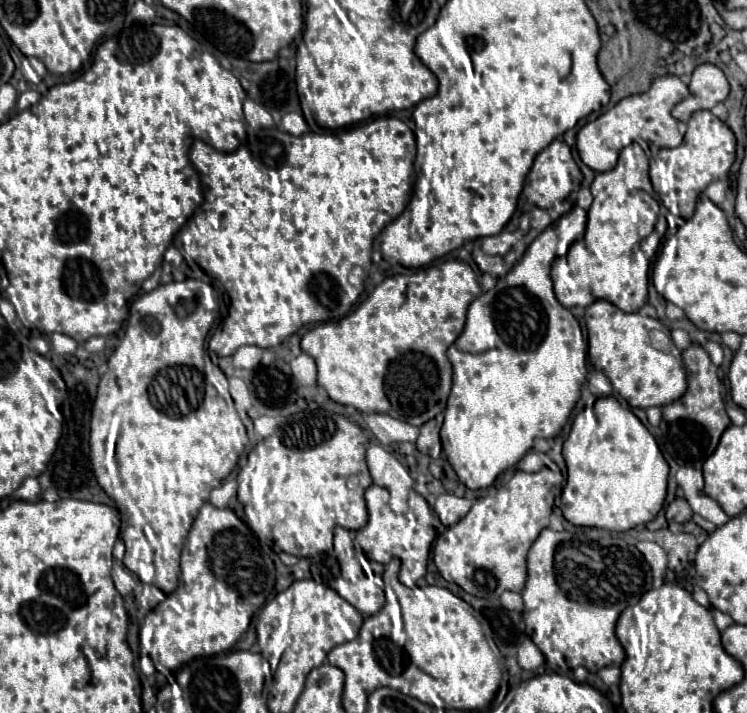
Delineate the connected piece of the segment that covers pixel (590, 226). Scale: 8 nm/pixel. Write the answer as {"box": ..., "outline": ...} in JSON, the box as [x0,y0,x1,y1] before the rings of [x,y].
{"box":[555,144,659,312],"outline":[[[631,144],[621,152],[617,166],[609,172],[601,172],[595,176],[591,184],[593,204],[587,212],[587,230],[577,250],[567,252],[567,264],[571,280],[555,280],[555,296],[557,300],[567,306],[589,306],[599,298],[609,300],[623,312],[637,312],[647,302],[647,288],[649,288],[649,269],[659,248],[659,240],[647,240],[655,230],[657,216],[659,216],[659,202],[653,192],[649,180],[649,158],[639,144]]]}

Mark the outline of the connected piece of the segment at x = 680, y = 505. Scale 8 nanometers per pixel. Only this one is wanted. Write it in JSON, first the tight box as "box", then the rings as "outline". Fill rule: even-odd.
{"box":[667,498,693,524],"outline":[[[677,498],[677,500],[673,500],[669,506],[667,506],[667,520],[669,522],[679,522],[679,524],[683,524],[683,522],[689,522],[691,518],[693,518],[693,510],[691,510],[691,506],[687,504],[687,500],[683,500],[683,498]]]}

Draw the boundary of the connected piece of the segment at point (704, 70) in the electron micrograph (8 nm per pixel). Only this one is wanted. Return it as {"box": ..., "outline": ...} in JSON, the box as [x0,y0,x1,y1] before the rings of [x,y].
{"box":[673,64,729,122],"outline":[[[701,64],[693,70],[689,96],[673,108],[673,118],[687,122],[697,110],[711,110],[729,96],[729,82],[723,70],[715,64]]]}

